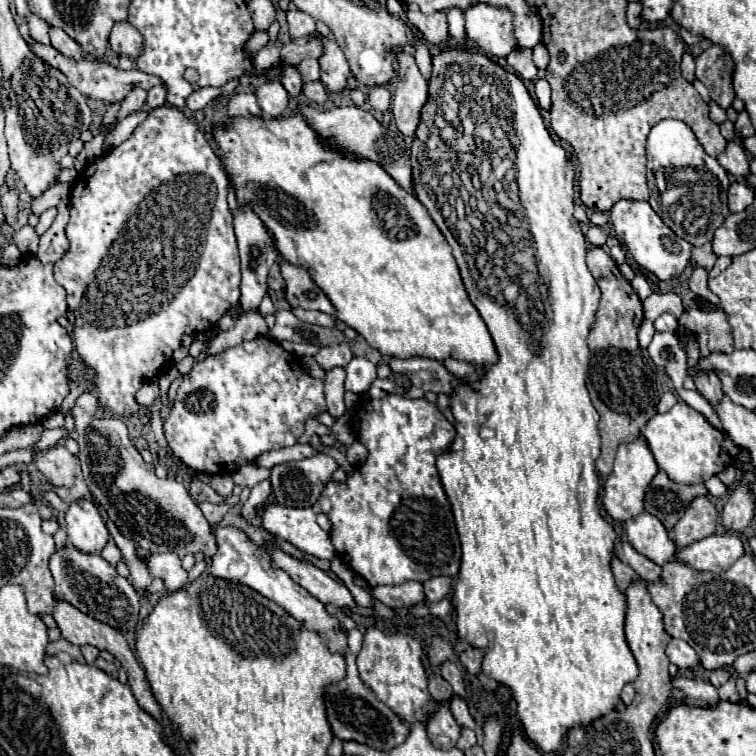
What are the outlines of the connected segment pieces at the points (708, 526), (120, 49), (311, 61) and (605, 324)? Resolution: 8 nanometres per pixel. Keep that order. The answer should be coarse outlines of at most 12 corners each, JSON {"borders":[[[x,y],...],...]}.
{"borders":[[[707,496],[695,498],[673,528],[689,546],[715,534],[719,514]],[[117,22],[109,46],[135,62],[143,36],[129,22]],[[305,58],[297,64],[303,84],[319,78],[315,58]],[[587,250],[601,288],[589,350],[635,352],[643,308],[615,260]]]}

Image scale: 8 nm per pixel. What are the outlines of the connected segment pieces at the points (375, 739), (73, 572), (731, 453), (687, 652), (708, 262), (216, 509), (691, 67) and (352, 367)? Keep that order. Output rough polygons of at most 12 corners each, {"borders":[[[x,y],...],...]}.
{"borders":[[[349,632],[347,674],[323,704],[337,738],[387,752],[411,728],[363,684],[363,632]],[[71,542],[49,570],[55,598],[131,632],[139,596],[99,554]],[[677,402],[643,428],[673,482],[705,482],[741,450]],[[679,638],[667,646],[671,664],[681,670],[699,664],[697,652]],[[709,242],[691,250],[697,266],[711,270],[715,258]],[[201,502],[199,508],[209,524],[221,522],[229,504]],[[685,52],[681,60],[681,76],[695,82],[695,58]],[[355,356],[345,390],[361,394],[377,378],[377,366]]]}

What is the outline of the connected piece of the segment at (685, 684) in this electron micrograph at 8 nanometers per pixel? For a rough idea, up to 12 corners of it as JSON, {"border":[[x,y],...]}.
{"border":[[677,675],[672,686],[689,706],[713,707],[718,689],[709,681]]}

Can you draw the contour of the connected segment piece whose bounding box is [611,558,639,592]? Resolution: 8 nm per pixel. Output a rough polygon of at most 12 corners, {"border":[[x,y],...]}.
{"border":[[613,558],[611,568],[621,592],[627,590],[629,582],[639,578],[623,564]]}

